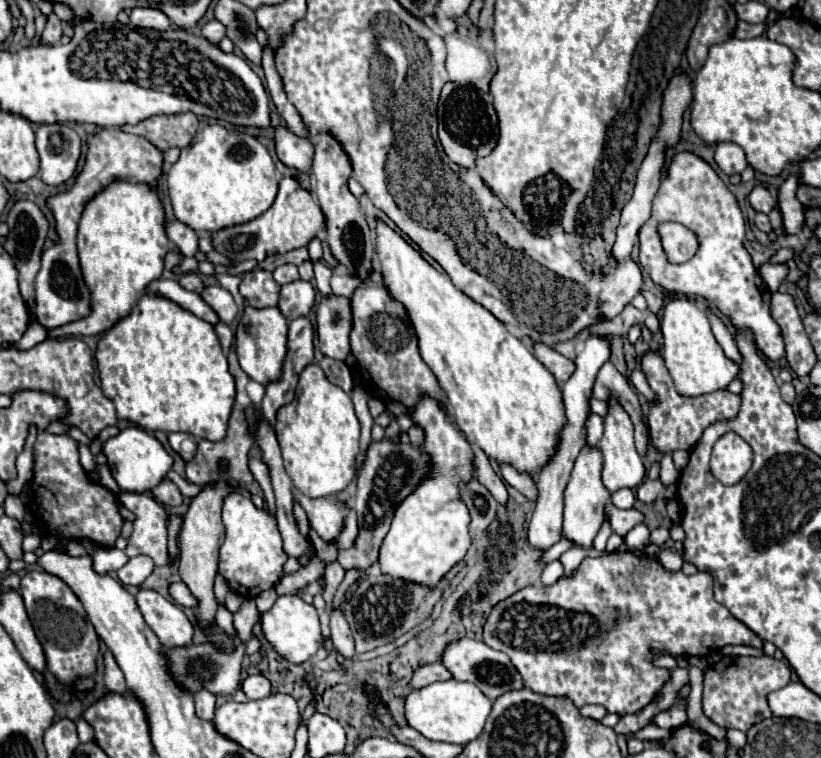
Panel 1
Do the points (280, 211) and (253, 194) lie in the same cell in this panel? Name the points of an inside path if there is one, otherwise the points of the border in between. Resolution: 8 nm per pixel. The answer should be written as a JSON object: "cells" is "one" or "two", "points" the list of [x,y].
{"cells":"two","points":[[210,234],[218,232],[223,228],[246,224],[263,215],[263,212],[266,212],[273,205],[277,197],[281,177]]}

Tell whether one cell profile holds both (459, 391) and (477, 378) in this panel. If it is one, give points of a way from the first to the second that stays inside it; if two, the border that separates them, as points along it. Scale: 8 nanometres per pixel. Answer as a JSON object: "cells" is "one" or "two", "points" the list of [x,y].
{"cells":"one","points":[[468,382]]}

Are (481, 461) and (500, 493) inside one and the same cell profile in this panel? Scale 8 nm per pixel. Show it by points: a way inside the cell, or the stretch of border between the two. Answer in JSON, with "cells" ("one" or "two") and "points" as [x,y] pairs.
{"cells":"one","points":[[488,478]]}

